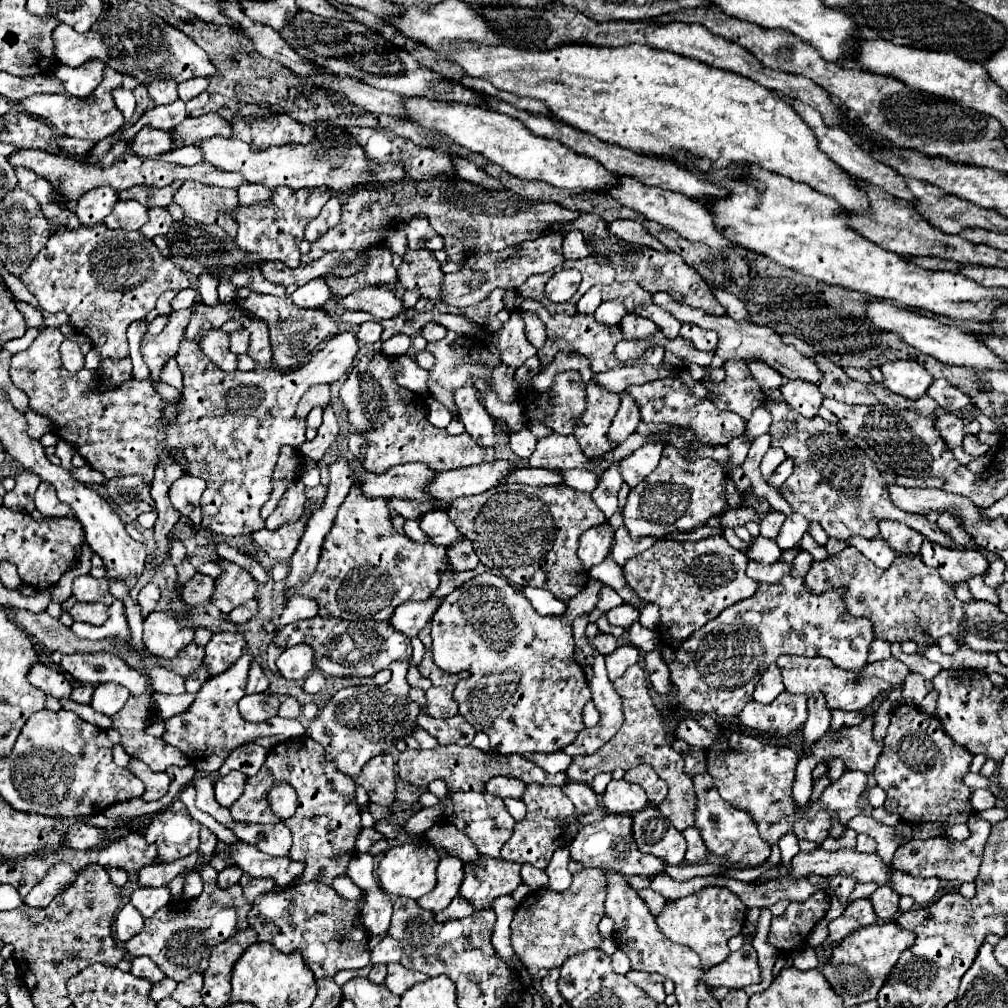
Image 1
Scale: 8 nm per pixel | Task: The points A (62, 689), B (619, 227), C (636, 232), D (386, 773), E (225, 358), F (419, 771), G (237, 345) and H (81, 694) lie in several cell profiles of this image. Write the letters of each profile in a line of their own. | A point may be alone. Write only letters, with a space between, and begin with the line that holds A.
A
B C
D
E
F
G
H

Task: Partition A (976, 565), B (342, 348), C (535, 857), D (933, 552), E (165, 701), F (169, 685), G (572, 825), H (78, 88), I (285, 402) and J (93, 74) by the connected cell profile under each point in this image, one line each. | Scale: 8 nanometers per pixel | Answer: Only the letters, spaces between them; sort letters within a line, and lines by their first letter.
A D
B I
C G
E
F
H J

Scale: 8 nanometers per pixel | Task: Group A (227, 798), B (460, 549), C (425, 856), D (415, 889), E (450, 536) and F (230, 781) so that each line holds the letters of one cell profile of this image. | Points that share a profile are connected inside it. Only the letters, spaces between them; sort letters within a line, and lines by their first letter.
A F
B
C D
E

